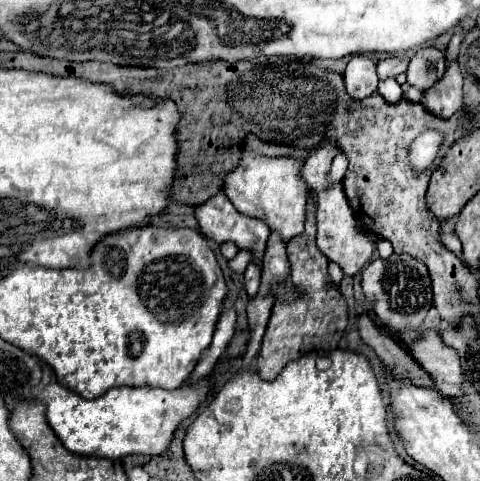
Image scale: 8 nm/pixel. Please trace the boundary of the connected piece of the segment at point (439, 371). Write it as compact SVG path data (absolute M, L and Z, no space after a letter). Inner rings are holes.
M426 331L426 335L406 347L410 349L412 357L420 363L420 367L430 373L432 381L442 391L442 395L460 397L460 387L464 379L460 359L456 357L456 353L452 353L452 349L448 349L440 341L440 333Z

